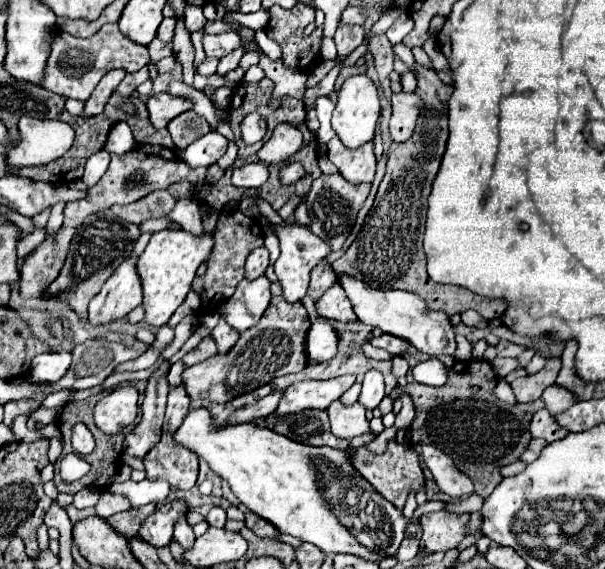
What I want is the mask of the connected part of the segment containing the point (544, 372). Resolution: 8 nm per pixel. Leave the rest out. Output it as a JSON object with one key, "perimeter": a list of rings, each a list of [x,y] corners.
{"perimeter":[[[551,358],[551,360],[547,360],[547,364],[539,372],[523,376],[523,378],[515,378],[511,382],[511,388],[513,388],[517,402],[525,404],[525,402],[533,402],[533,400],[541,398],[543,390],[547,386],[551,386],[553,380],[557,378],[557,372],[561,368],[559,362],[561,362],[559,358]]]}

